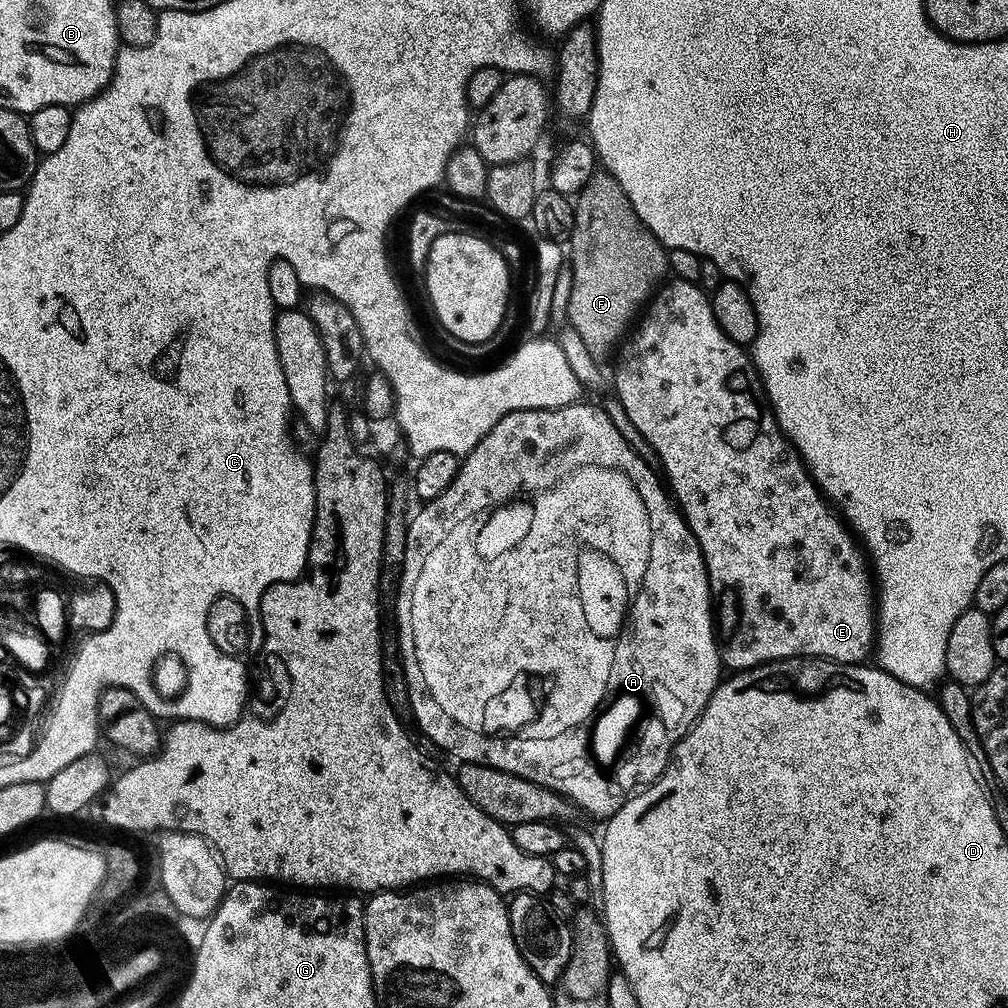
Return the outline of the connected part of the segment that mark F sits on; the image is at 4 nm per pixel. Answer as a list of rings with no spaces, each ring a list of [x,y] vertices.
[[[607,170],[597,171],[596,175],[590,178],[590,182],[586,182],[584,189],[575,197],[574,207],[573,230],[570,239],[572,289],[566,309],[566,320],[574,330],[578,330],[583,345],[593,358],[604,362],[604,359],[611,354],[612,347],[614,347],[614,352],[617,345],[625,339],[634,317],[649,303],[650,297],[665,279],[663,276],[668,268],[669,253],[658,237],[640,221],[630,198],[626,198],[622,186]]]

